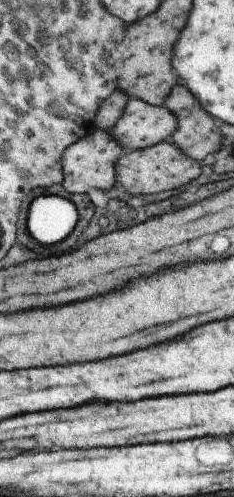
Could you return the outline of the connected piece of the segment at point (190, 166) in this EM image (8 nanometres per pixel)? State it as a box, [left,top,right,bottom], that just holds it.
[114,139,202,196]

